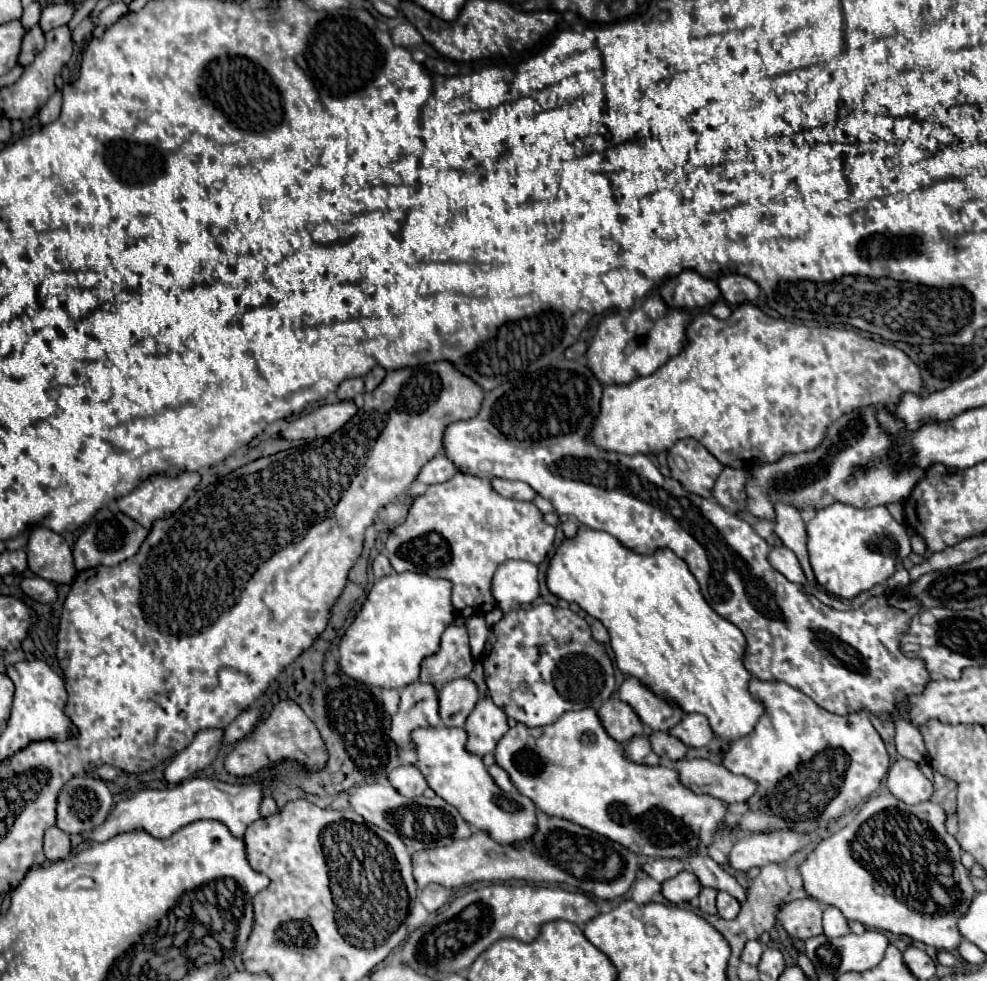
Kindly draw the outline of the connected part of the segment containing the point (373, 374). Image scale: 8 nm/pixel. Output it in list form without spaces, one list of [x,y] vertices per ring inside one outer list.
[[[374,367],[374,369],[364,377],[364,381],[366,381],[366,391],[374,391],[374,389],[382,383],[384,375],[386,375],[386,371],[384,371],[382,367]]]

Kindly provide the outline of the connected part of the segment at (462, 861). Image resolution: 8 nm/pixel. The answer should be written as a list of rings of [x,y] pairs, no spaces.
[[[536,811],[536,819],[536,833],[528,841],[520,841],[516,845],[500,845],[486,831],[474,831],[468,839],[456,839],[446,847],[414,853],[412,863],[418,887],[424,889],[428,883],[440,883],[454,889],[470,885],[472,881],[526,879],[538,883],[566,883],[594,895],[596,899],[622,897],[630,889],[636,879],[636,871],[640,869],[638,855],[566,819],[550,817],[542,811]]]

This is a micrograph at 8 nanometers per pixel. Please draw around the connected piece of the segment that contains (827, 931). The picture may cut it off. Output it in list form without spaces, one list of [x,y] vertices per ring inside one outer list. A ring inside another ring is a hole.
[[[826,907],[824,909],[824,935],[826,937],[842,937],[846,933],[850,933],[846,917],[836,907]]]

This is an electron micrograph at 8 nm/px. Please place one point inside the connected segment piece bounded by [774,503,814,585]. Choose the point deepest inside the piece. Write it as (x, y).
(789, 527)

